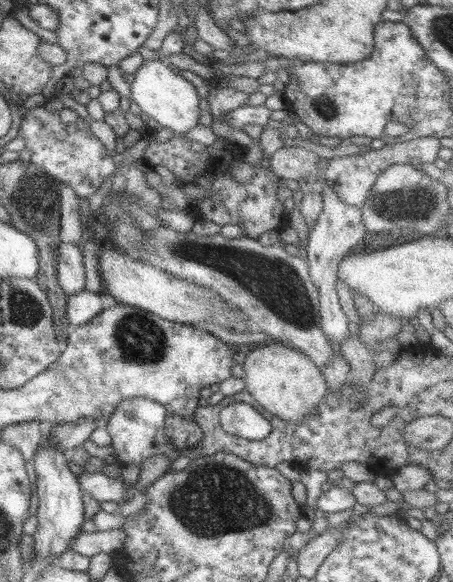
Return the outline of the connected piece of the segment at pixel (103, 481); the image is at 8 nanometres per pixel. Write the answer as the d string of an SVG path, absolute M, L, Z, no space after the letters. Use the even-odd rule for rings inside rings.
M101 472L82 473L77 477L80 490L98 503L120 503L134 495L134 485L126 489L122 479L110 479Z

